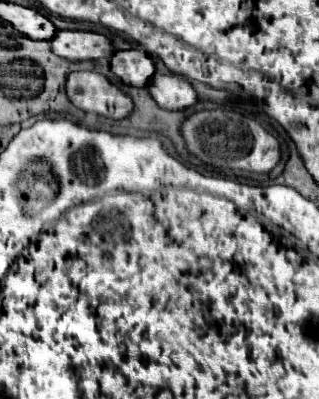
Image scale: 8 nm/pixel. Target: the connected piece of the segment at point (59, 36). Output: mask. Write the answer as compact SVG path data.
M58 31L50 45L58 57L68 61L94 61L114 55L112 41L92 31Z

